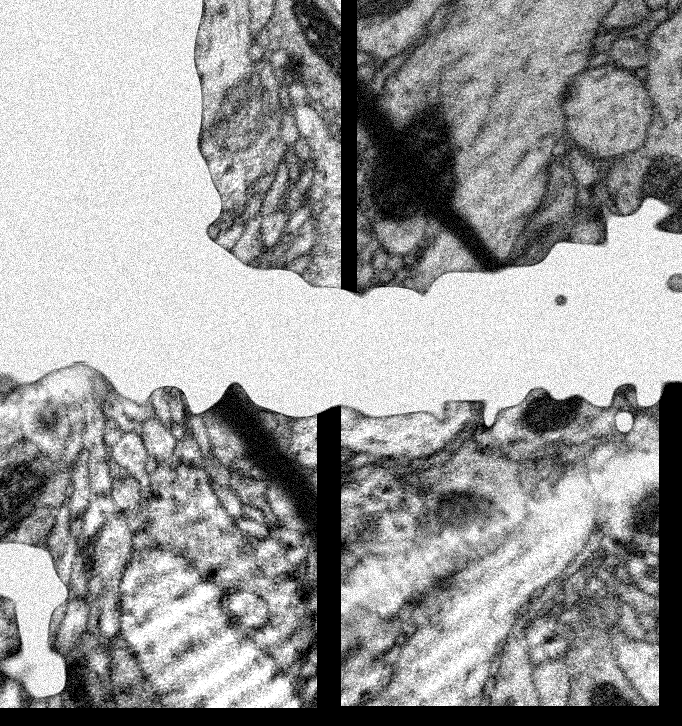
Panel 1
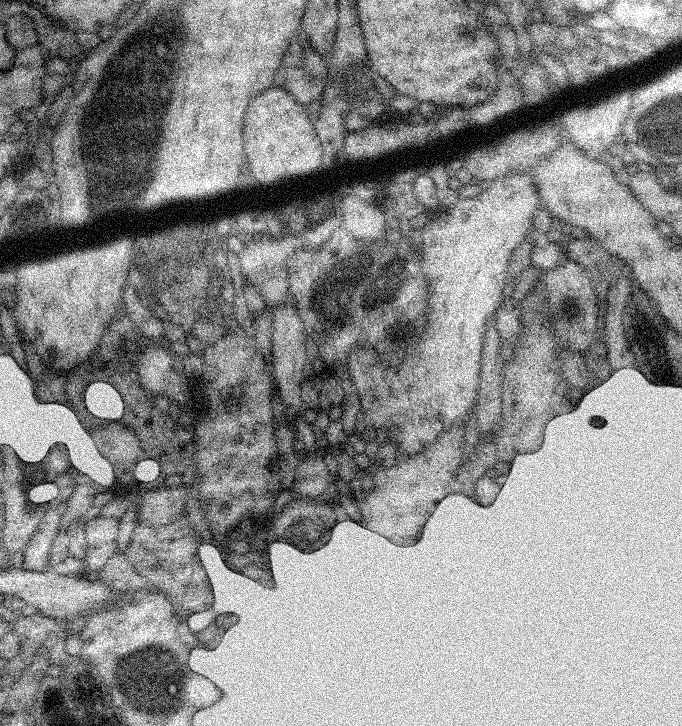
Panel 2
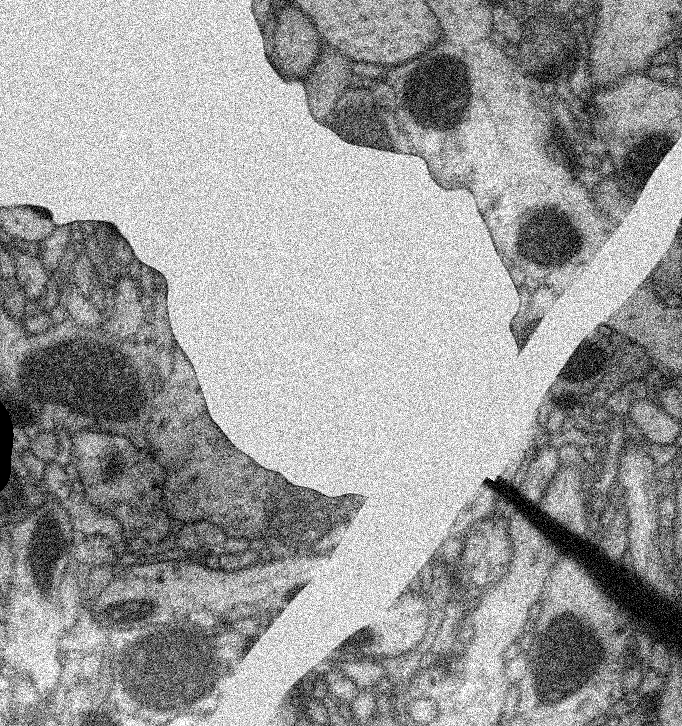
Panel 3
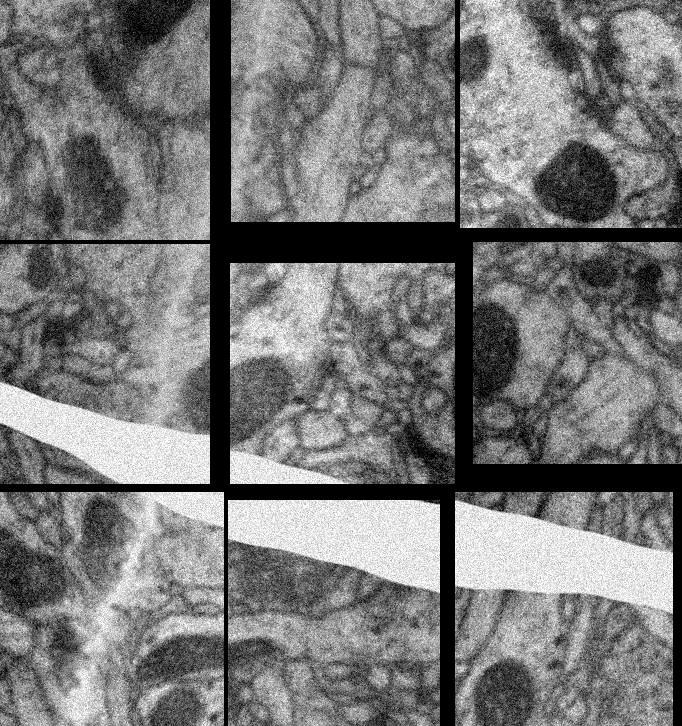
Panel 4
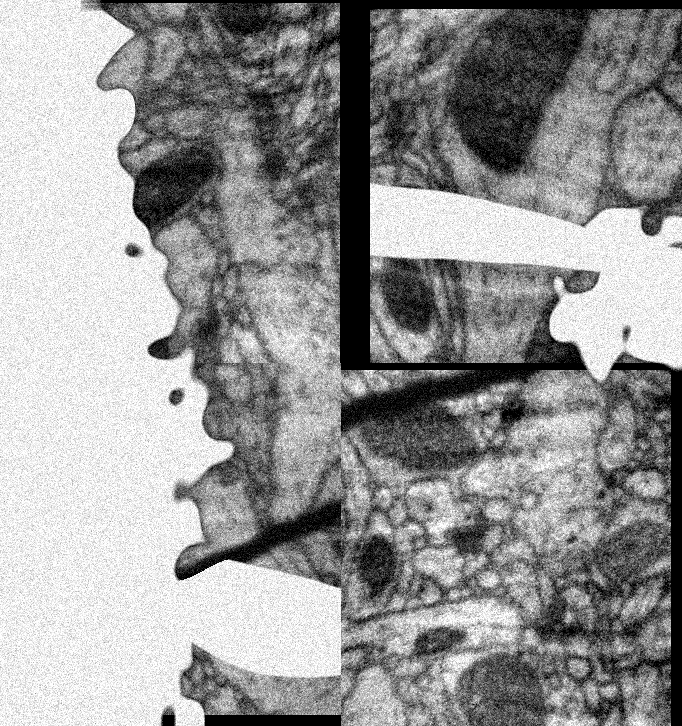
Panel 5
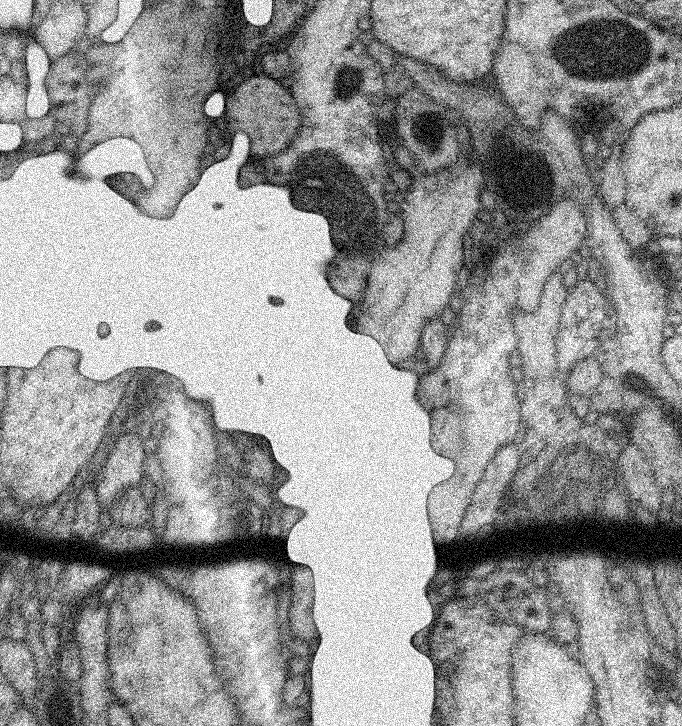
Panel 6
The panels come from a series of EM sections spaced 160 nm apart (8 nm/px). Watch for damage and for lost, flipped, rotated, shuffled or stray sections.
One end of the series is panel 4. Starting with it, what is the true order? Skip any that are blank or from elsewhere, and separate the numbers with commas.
4, 3, 5, 2, 1, 6

